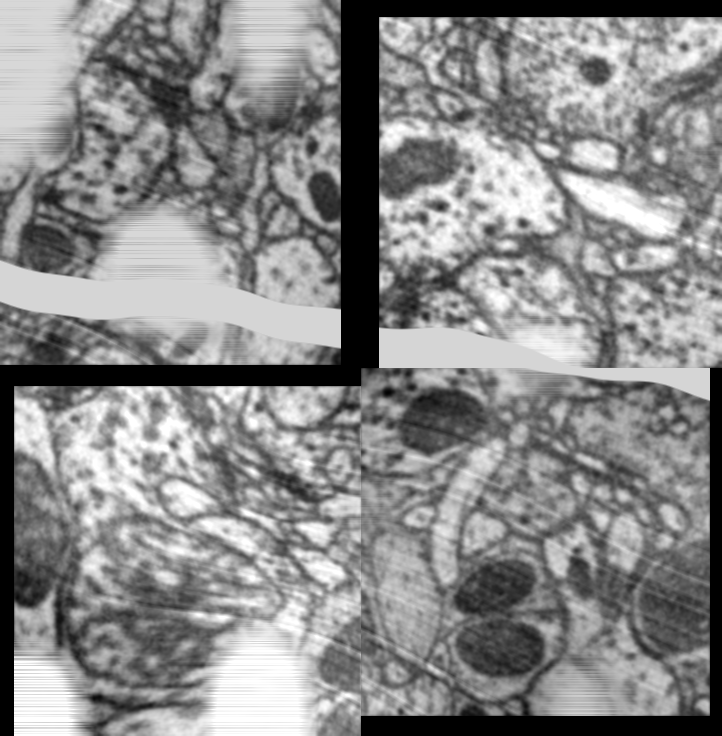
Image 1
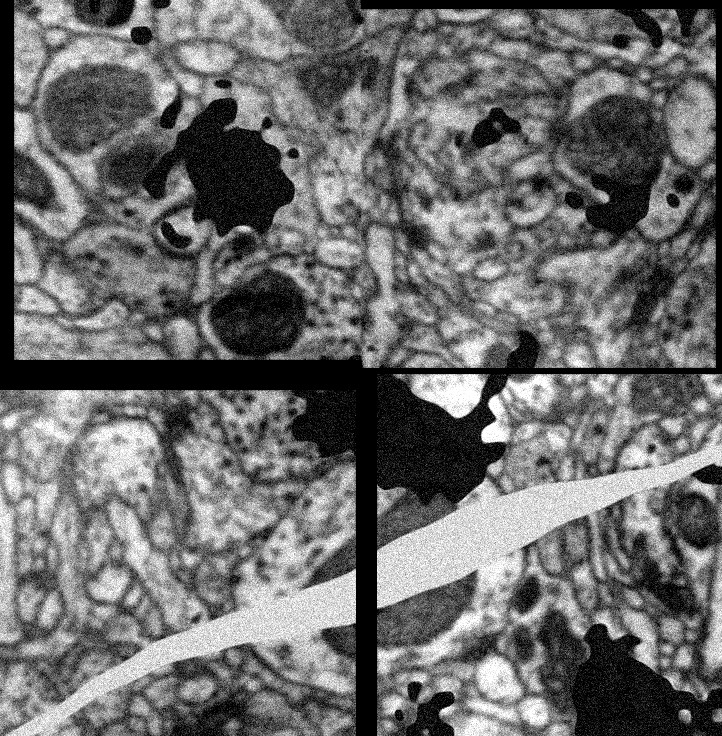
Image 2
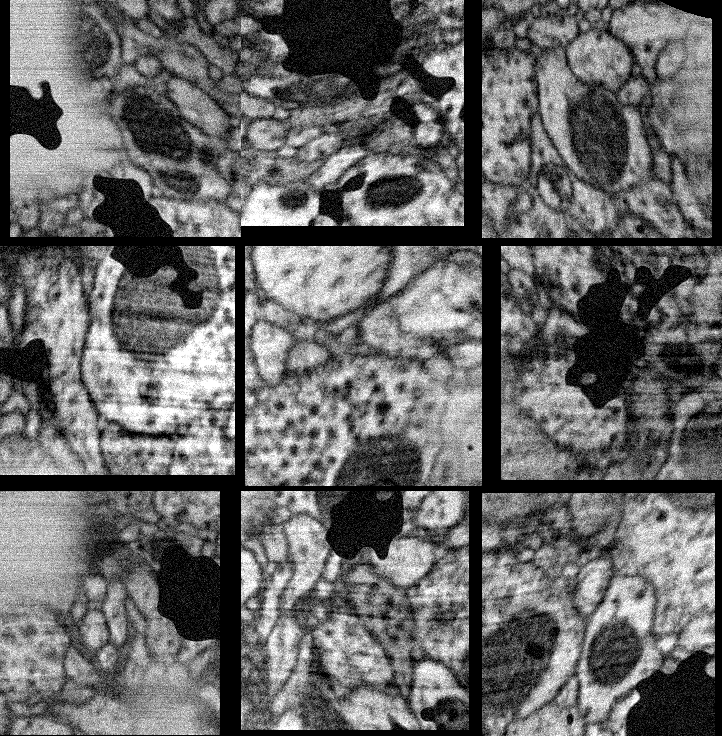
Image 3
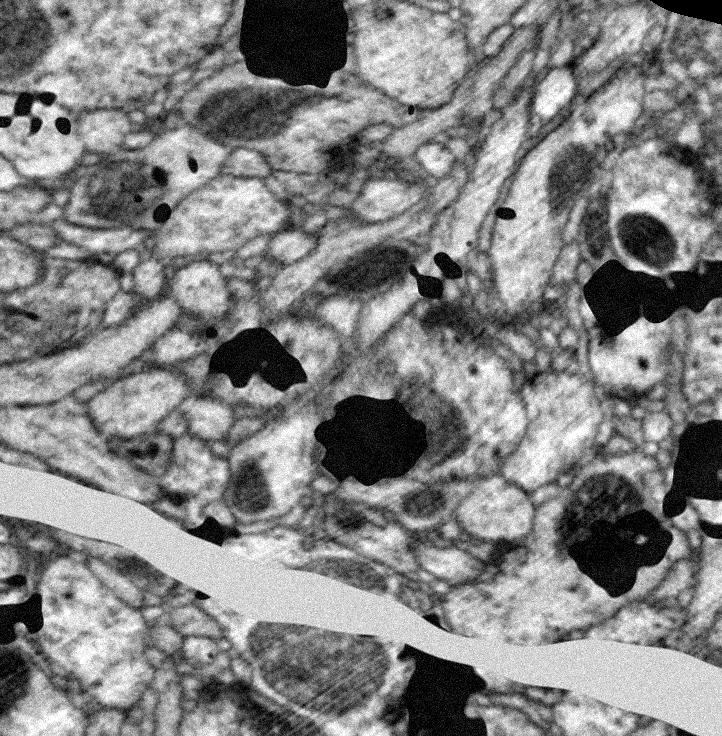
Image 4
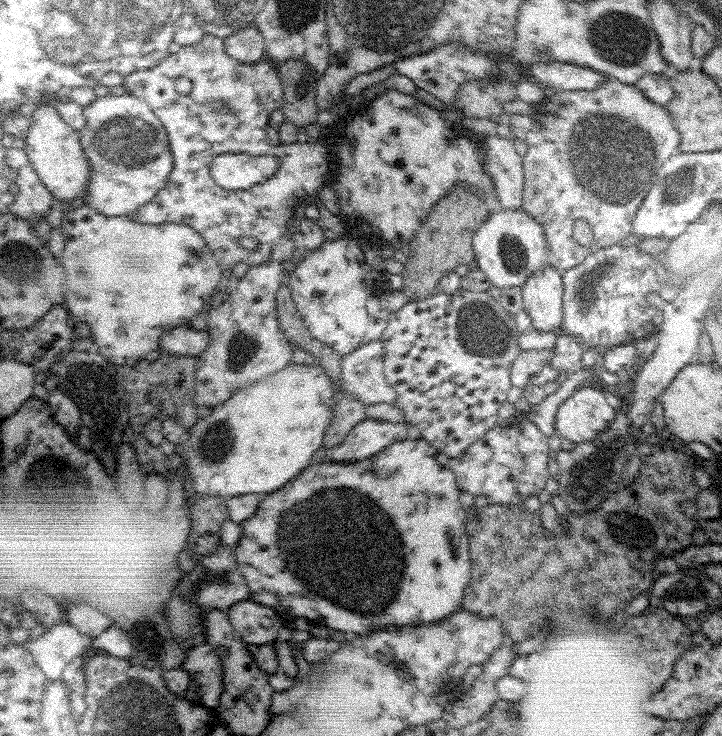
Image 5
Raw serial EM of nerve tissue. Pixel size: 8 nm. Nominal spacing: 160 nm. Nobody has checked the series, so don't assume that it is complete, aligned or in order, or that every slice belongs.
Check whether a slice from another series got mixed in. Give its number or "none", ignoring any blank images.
4

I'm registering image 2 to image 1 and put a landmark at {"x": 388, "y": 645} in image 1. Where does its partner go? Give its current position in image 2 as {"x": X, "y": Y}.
{"x": 263, "y": 77}

